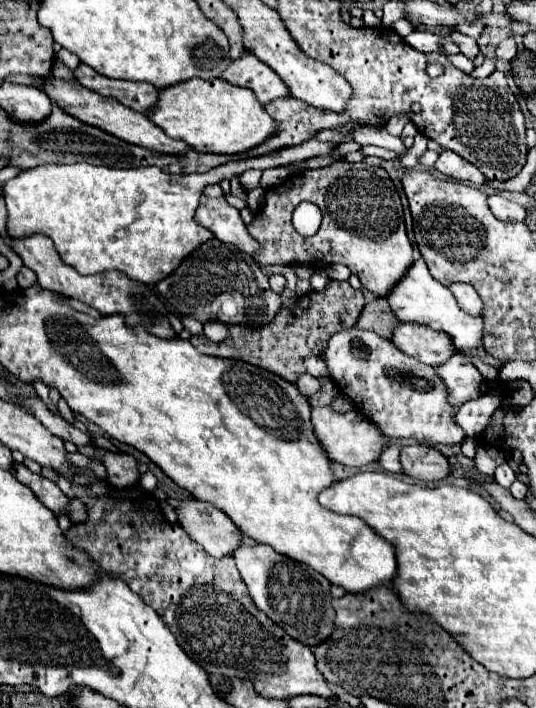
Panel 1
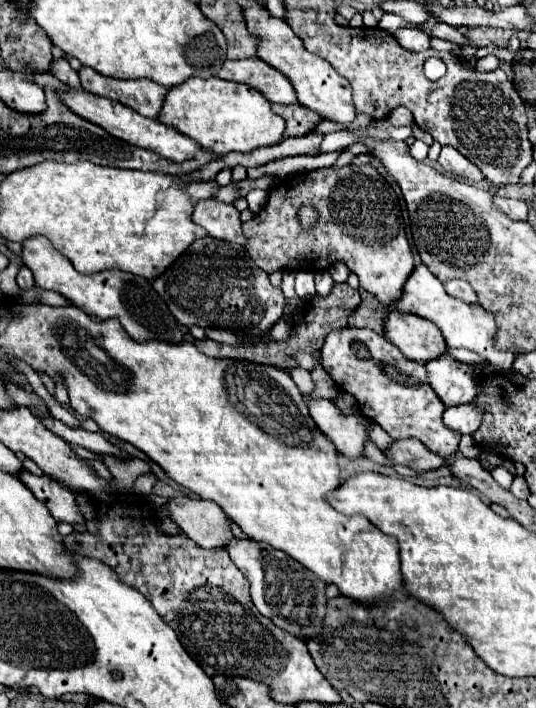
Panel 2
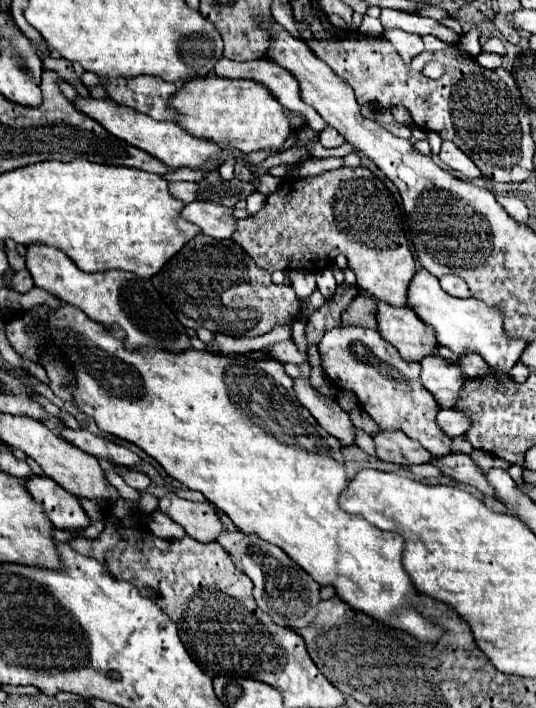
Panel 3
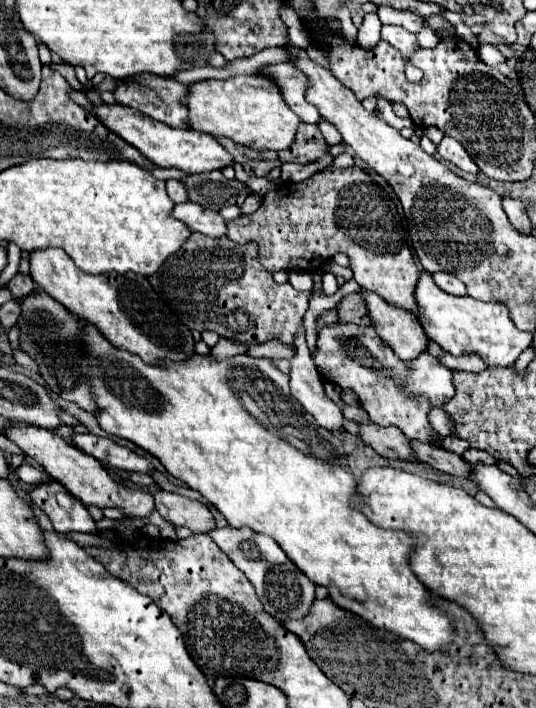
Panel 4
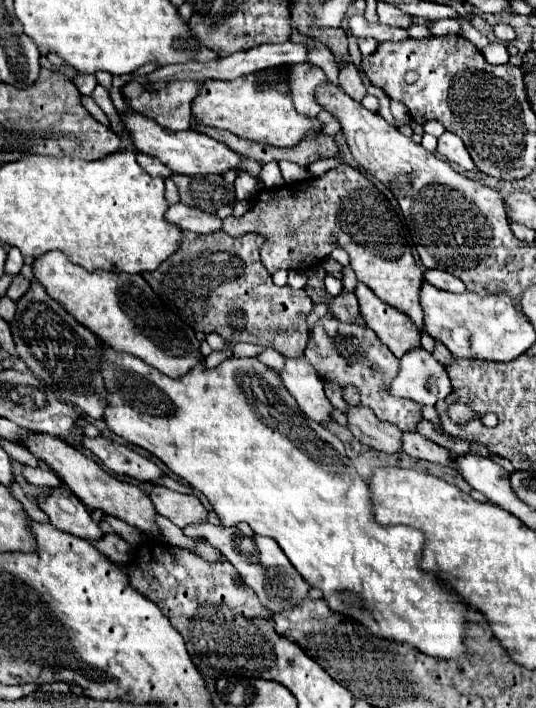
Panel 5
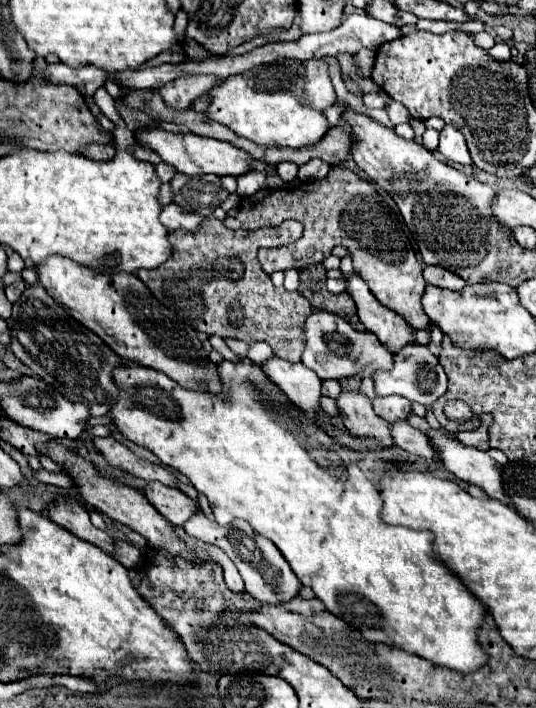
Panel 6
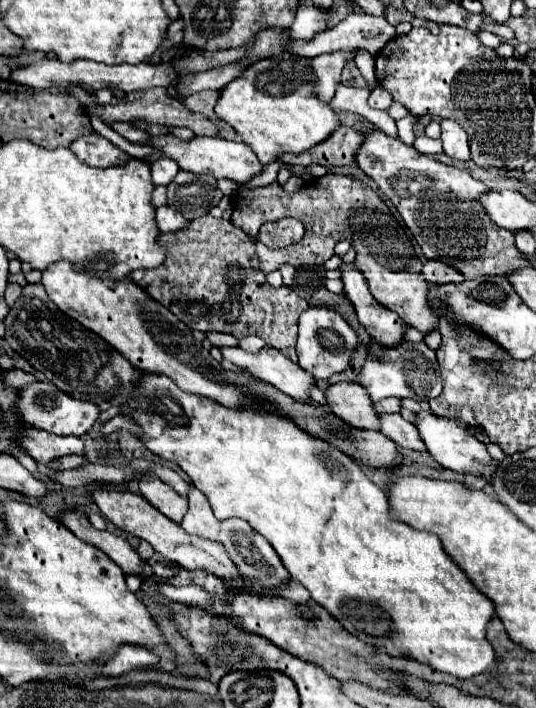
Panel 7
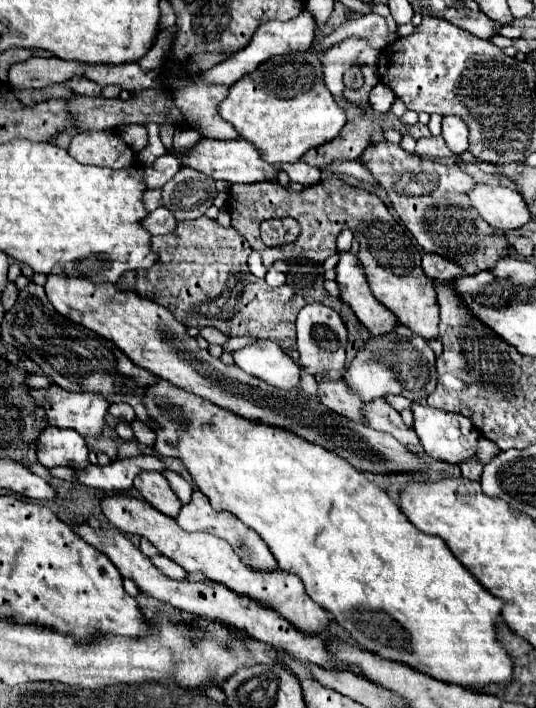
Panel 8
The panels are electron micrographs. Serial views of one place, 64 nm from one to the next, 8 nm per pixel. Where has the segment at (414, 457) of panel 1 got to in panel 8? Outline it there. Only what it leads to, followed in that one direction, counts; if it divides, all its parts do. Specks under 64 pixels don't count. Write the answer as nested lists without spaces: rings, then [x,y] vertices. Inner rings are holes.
[[[322,380],[318,382],[318,394],[316,398],[332,412],[338,412],[342,416],[346,416],[348,420],[358,420],[362,422],[362,400],[360,396],[356,396],[346,384],[344,380]]]

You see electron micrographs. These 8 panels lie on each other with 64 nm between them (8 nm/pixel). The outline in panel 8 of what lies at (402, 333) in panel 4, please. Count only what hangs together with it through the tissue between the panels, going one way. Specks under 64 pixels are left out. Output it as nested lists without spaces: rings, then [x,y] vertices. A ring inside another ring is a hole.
[[[340,252],[340,260],[336,266],[336,282],[340,286],[340,300],[352,308],[356,318],[372,332],[372,334],[388,334],[398,322],[396,316],[380,304],[366,282],[364,268],[358,262],[358,256],[348,252]]]

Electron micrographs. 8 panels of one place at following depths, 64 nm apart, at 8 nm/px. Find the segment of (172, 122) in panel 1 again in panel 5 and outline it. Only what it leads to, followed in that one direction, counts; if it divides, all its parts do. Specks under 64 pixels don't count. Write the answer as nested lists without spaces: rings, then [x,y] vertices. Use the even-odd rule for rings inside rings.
[[[282,64],[240,76],[236,80],[206,80],[200,94],[192,102],[192,114],[204,124],[230,130],[240,138],[282,148],[296,146],[304,136],[318,134],[322,124],[316,116],[310,118],[296,112],[288,74],[288,66]]]

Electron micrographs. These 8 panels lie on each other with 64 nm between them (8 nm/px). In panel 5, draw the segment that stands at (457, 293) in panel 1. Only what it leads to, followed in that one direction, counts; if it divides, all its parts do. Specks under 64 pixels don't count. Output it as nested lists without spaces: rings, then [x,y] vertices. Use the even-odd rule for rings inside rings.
[[[426,270],[424,272],[424,280],[436,288],[448,290],[448,292],[464,292],[466,286],[460,278],[444,272],[444,270]]]

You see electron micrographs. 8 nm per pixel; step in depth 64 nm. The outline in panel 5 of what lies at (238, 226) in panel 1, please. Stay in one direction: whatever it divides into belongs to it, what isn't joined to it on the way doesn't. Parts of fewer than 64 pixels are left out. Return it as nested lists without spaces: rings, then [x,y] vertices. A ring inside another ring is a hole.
[[[174,204],[166,210],[166,222],[190,230],[190,232],[200,232],[200,234],[210,234],[222,228],[222,220],[218,216],[200,212],[198,208],[188,208],[184,204]]]

